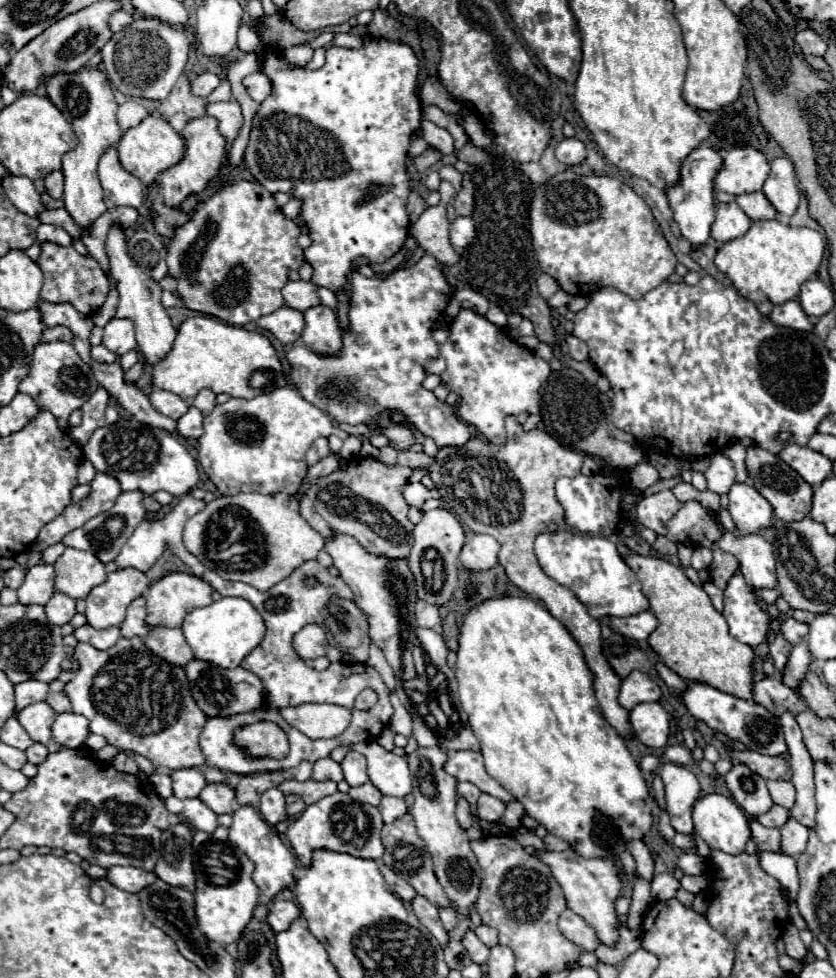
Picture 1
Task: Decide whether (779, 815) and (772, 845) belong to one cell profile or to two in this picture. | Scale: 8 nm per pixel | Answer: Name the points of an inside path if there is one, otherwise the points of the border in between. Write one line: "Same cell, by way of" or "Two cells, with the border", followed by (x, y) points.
Two cells, with the border (756, 819), (761, 825), (763, 825), (763, 827), (780, 828)

